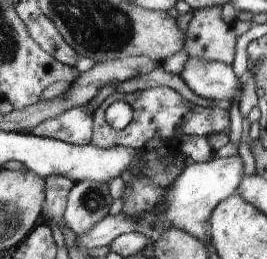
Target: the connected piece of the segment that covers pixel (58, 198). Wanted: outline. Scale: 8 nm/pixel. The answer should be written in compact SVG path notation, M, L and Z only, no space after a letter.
M50 175L46 180L45 222L54 226L64 224L63 212L67 205L67 196L74 183L66 177Z

